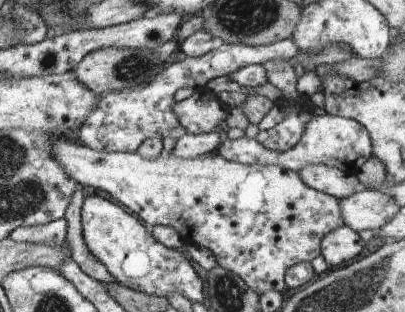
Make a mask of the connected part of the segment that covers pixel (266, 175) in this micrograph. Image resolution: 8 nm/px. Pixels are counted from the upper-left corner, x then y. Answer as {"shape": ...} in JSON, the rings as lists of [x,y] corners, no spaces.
{"shape":[[[66,136],[53,138],[53,156],[57,158],[58,165],[61,165],[62,169],[65,169],[66,173],[69,173],[70,177],[74,178],[74,181],[77,181],[81,185],[90,185],[90,187],[106,191],[112,199],[116,199],[123,208],[126,207],[126,209],[130,209],[134,215],[138,215],[139,219],[142,219],[147,225],[166,225],[172,227],[172,229],[176,229],[180,234],[185,245],[196,244],[200,245],[200,247],[210,249],[210,251],[214,253],[218,265],[222,267],[222,269],[226,269],[226,271],[230,271],[230,273],[235,273],[238,277],[241,277],[246,282],[246,285],[259,296],[264,295],[264,293],[268,293],[269,291],[284,291],[284,288],[286,287],[286,272],[292,268],[293,265],[300,264],[301,262],[311,263],[311,261],[316,260],[317,257],[321,255],[322,240],[324,240],[329,233],[332,233],[334,229],[340,229],[345,226],[341,201],[338,198],[312,189],[302,181],[299,172],[282,169],[280,166],[244,165],[243,163],[226,161],[226,158],[222,157],[219,153],[210,153],[206,156],[200,156],[189,160],[178,158],[171,154],[163,154],[158,157],[158,159],[150,159],[142,157],[137,151],[134,153],[106,153],[90,149]]]}

